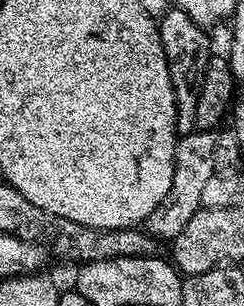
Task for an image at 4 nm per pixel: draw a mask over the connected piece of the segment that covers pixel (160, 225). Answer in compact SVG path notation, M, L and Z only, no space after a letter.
M195 129L189 135L183 135L179 138L174 158L172 189L168 193L168 197L164 197L164 201L160 201L156 210L146 218L144 224L145 230L153 235L155 240L174 240L180 233L180 229L184 229L184 225L188 225L188 221L192 221L194 214L202 207L204 184L208 182L208 177L216 174L214 170L214 158L216 157L214 136L214 131Z

